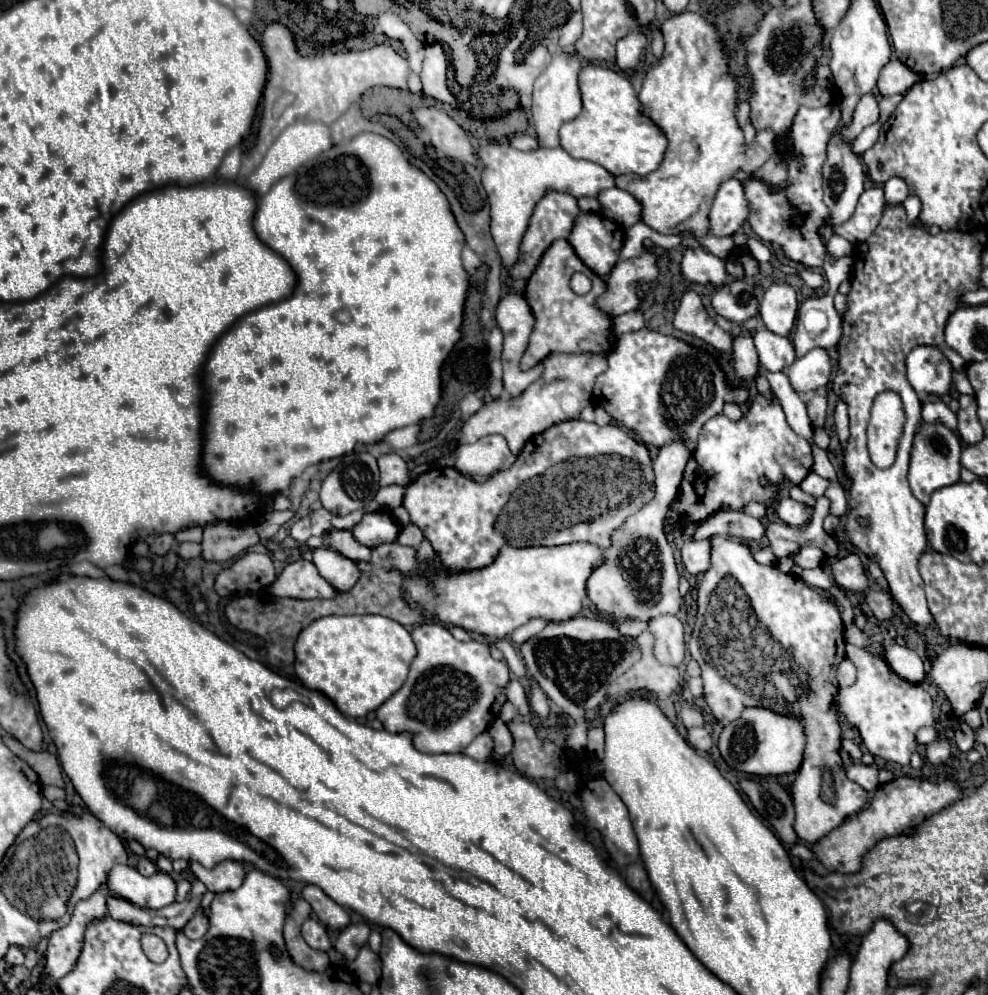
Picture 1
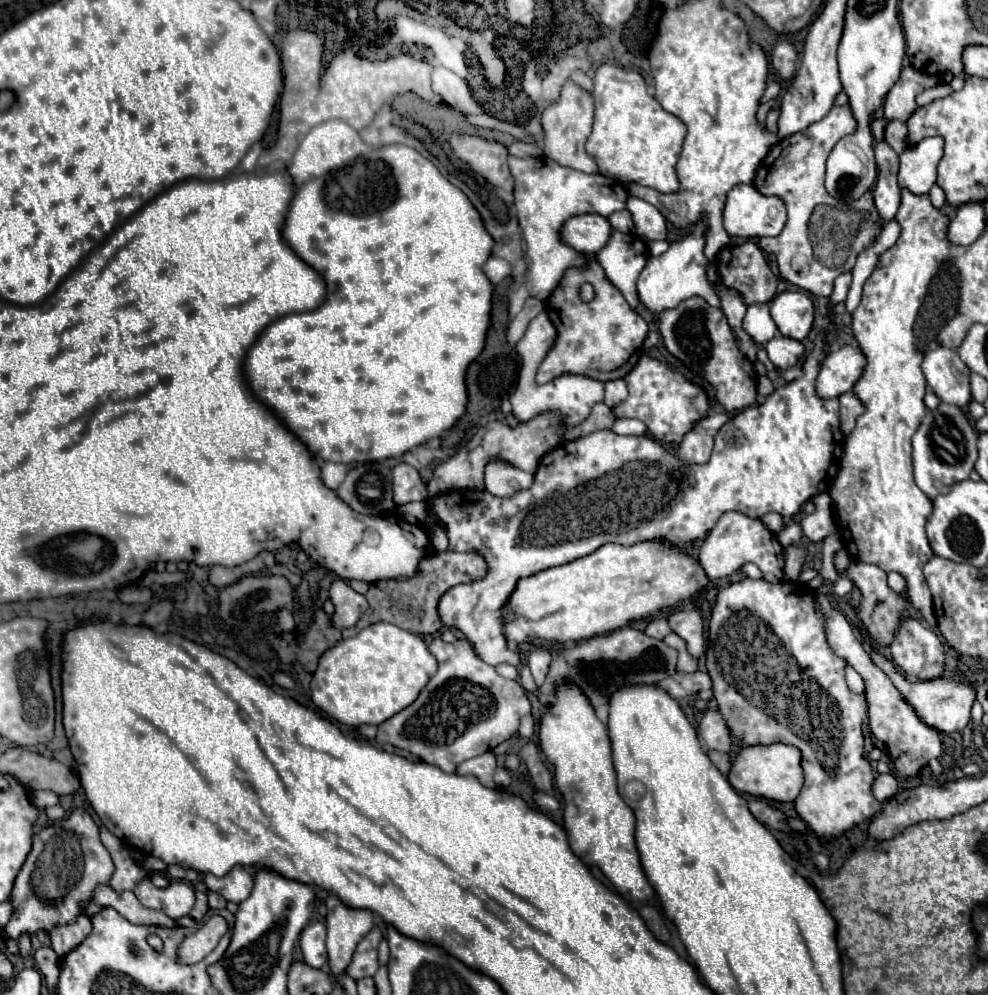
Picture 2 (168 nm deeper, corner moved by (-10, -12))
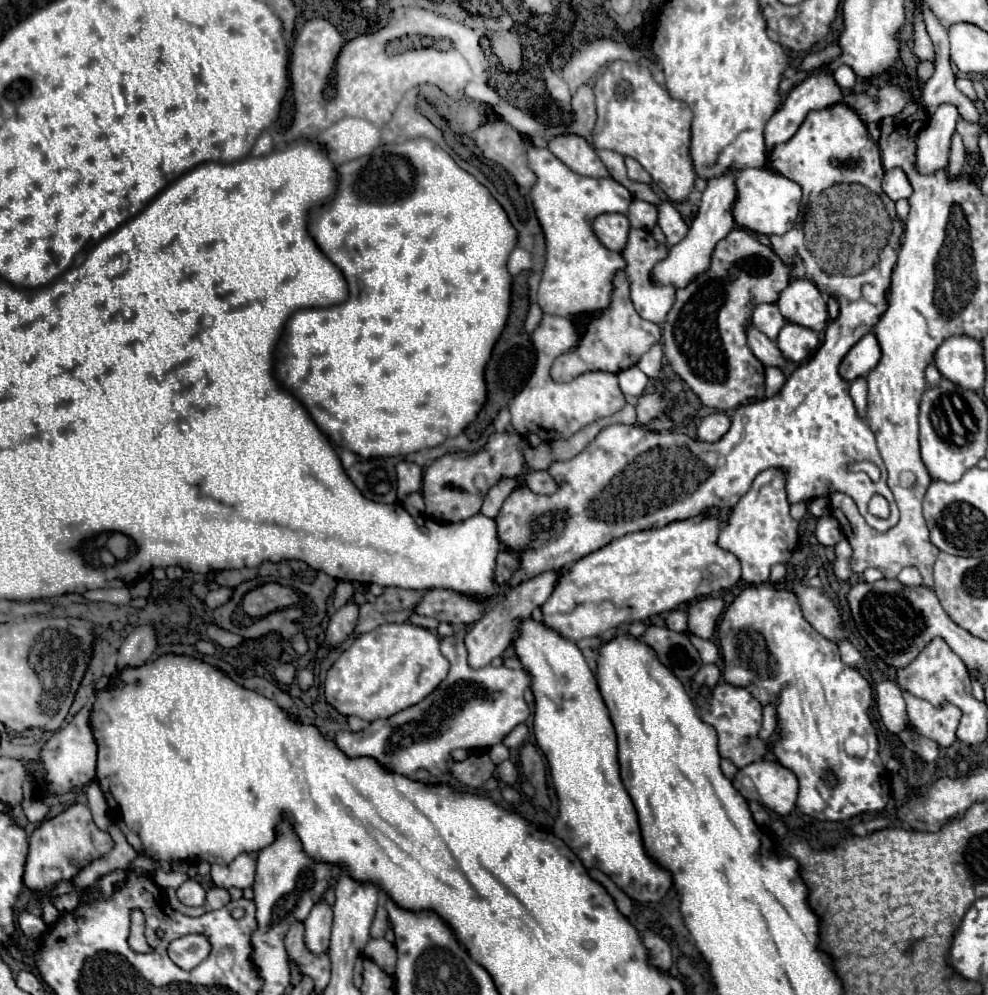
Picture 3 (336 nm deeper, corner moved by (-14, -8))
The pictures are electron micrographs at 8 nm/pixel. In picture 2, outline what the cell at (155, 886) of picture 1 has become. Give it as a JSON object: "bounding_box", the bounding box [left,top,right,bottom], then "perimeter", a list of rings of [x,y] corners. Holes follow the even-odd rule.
{"bounding_box":[134,878,194,920],"perimeter":[[[144,878],[136,884],[134,894],[146,908],[160,910],[172,920],[180,920],[194,906],[194,890],[186,882],[172,880],[168,888],[158,888],[148,878]]]}

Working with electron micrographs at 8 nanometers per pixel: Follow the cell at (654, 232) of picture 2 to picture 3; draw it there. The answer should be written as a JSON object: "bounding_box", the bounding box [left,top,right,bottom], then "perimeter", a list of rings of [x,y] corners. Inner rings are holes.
{"bounding_box":[658,202,688,246],"perimeter":[[[660,202],[658,204],[660,214],[658,214],[658,224],[662,228],[662,232],[666,234],[666,240],[670,246],[678,244],[680,240],[684,240],[684,236],[688,234],[688,226],[682,220],[680,212],[670,204],[670,202]]]}

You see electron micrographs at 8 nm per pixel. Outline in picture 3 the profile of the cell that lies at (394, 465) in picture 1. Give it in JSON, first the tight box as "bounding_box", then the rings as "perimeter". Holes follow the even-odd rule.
{"bounding_box":[396,462,422,500],"perimeter":[[[400,462],[396,466],[398,470],[398,500],[404,500],[406,496],[414,494],[422,486],[422,470],[414,462]]]}

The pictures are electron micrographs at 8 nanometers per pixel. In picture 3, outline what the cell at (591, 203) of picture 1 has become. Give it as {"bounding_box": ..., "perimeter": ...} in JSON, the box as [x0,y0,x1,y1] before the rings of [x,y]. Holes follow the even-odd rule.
{"bounding_box":[626,200,658,230],"perimeter":[[[634,200],[630,204],[630,210],[626,214],[632,222],[634,228],[646,228],[646,230],[652,230],[654,224],[656,224],[656,216],[658,216],[658,206],[650,204],[650,202],[644,202],[644,200]]]}

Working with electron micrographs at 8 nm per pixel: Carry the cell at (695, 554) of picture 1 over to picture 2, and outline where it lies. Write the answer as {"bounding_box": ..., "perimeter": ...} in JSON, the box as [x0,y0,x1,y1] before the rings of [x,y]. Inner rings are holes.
{"bounding_box":[698,512,784,582],"perimeter":[[[726,512],[718,520],[718,524],[710,530],[704,544],[700,546],[698,562],[710,580],[720,580],[720,578],[732,576],[746,562],[754,562],[764,572],[764,580],[778,582],[784,578],[784,556],[782,556],[780,542],[762,524],[762,520],[746,518],[740,512]]]}

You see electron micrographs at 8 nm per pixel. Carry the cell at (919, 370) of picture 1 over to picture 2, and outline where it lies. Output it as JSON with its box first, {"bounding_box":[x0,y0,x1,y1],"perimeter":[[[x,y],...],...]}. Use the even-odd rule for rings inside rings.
{"bounding_box":[922,348,970,408],"perimeter":[[[936,348],[926,354],[922,372],[928,388],[946,404],[964,408],[970,402],[970,370],[950,348]]]}

